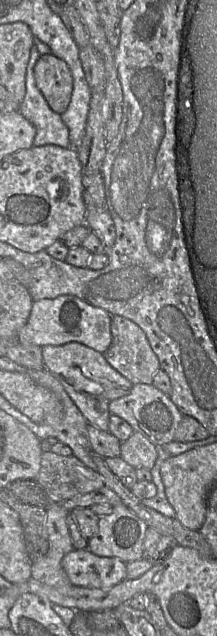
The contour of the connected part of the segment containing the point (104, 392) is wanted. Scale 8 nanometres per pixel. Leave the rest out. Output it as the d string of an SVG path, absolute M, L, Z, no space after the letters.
M79 342L42 347L45 368L63 385L72 401L82 412L89 424L102 431L109 430L109 403L127 395L133 384L114 369L104 355Z

